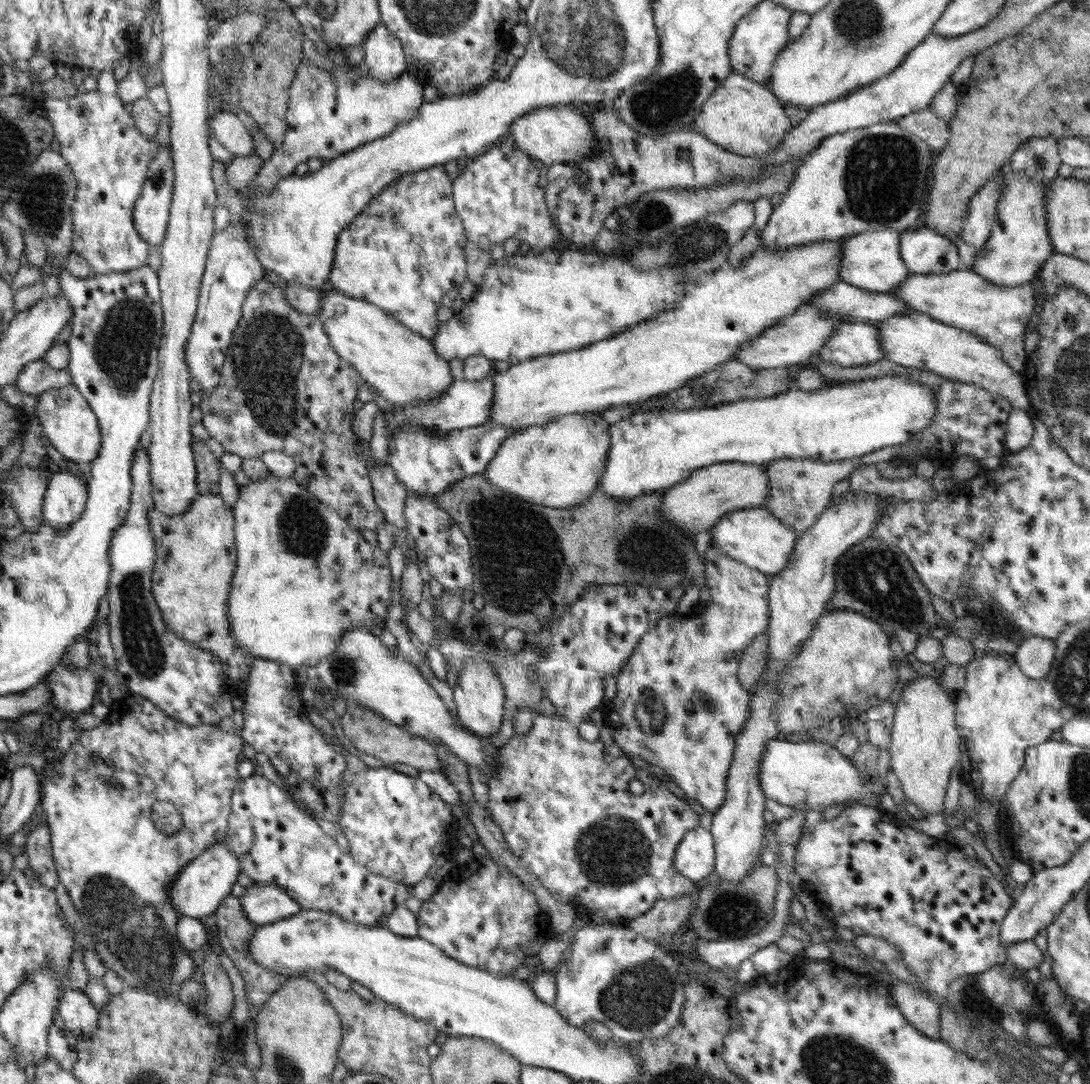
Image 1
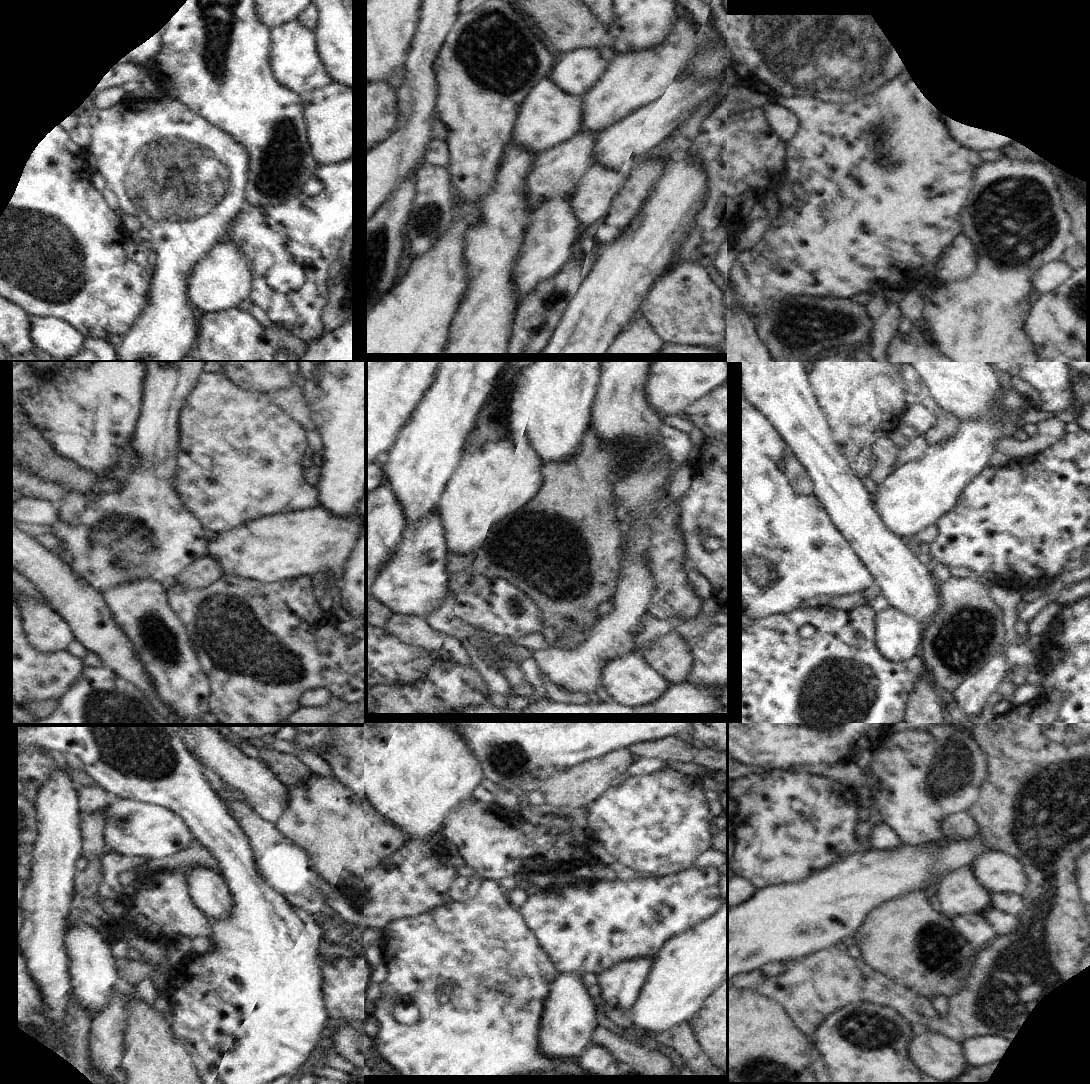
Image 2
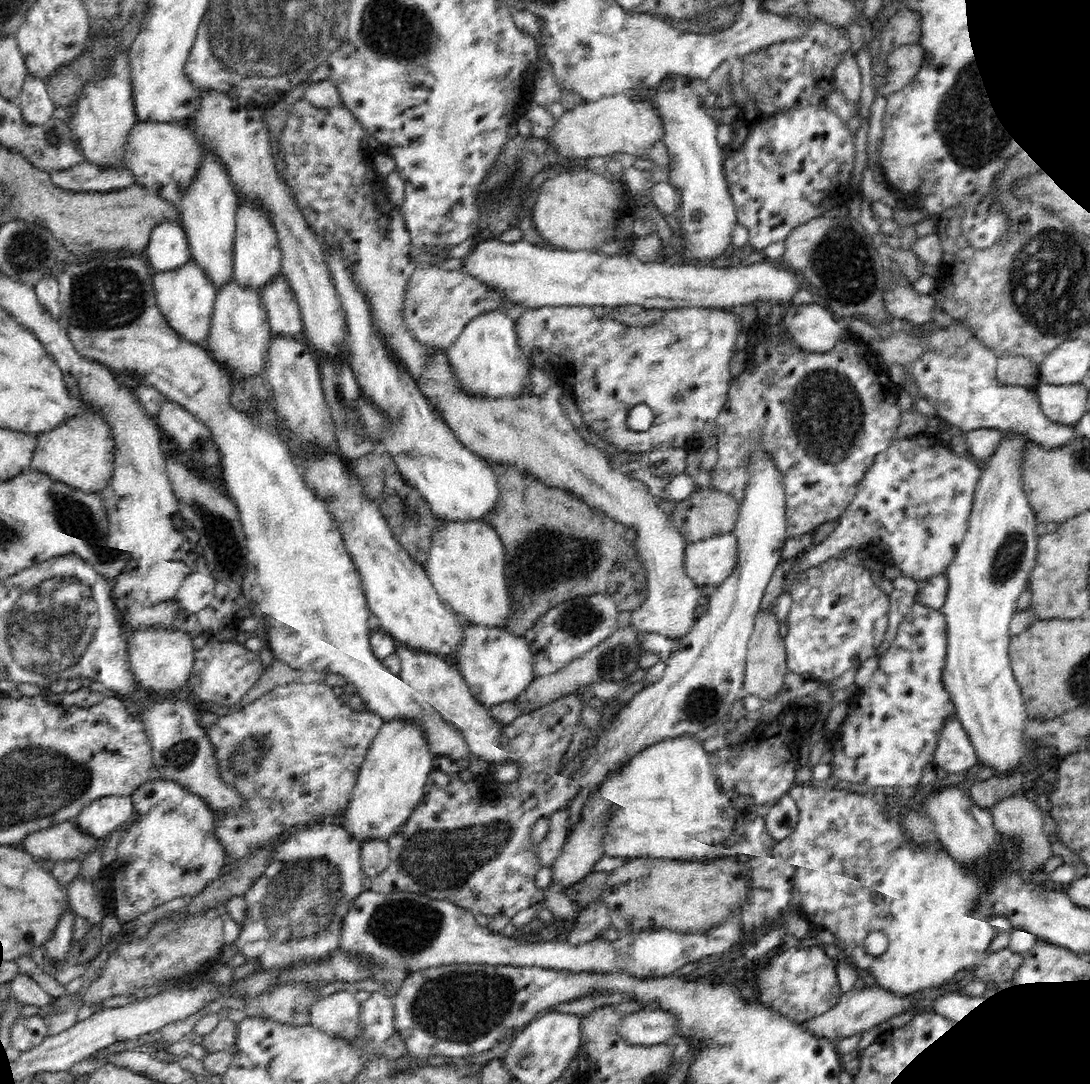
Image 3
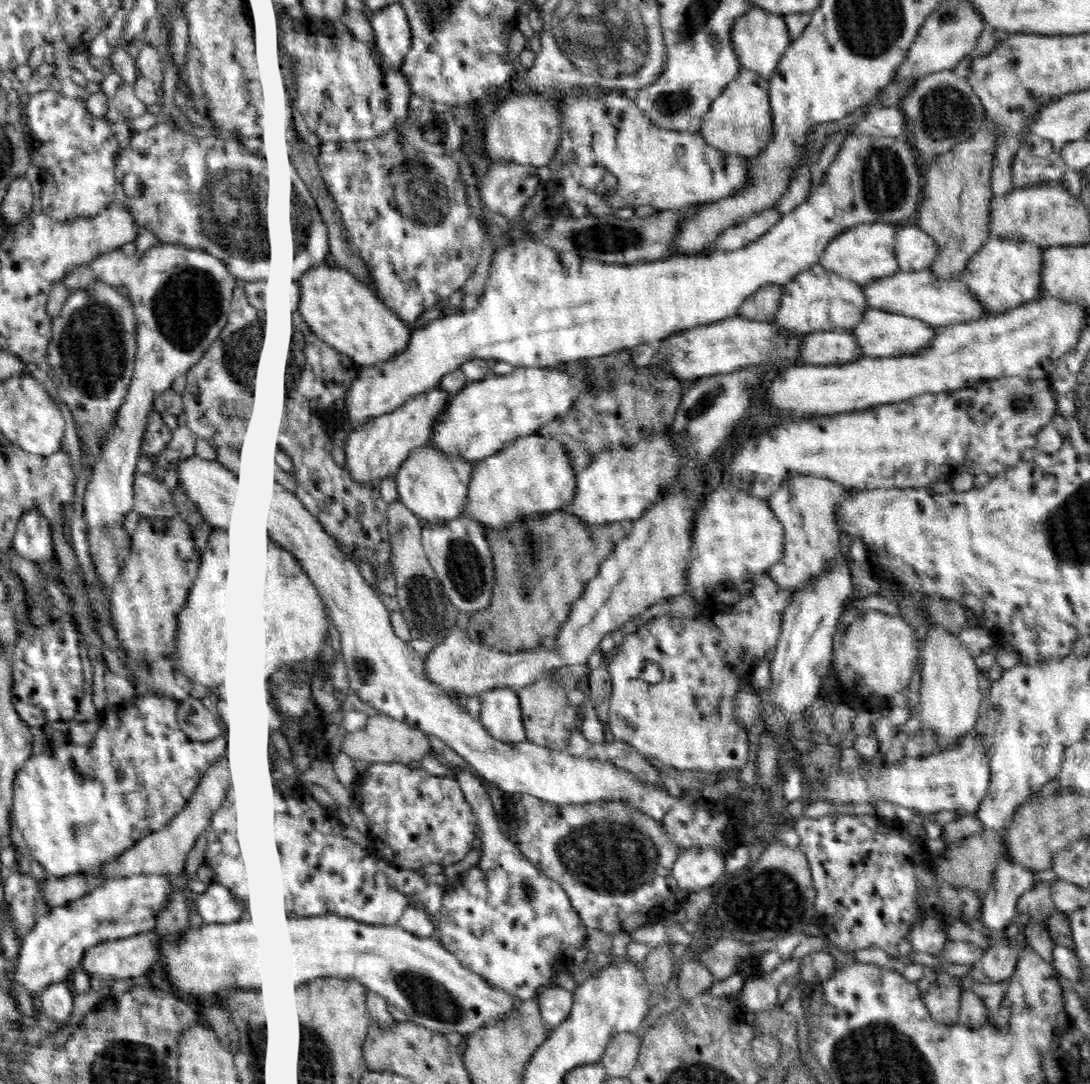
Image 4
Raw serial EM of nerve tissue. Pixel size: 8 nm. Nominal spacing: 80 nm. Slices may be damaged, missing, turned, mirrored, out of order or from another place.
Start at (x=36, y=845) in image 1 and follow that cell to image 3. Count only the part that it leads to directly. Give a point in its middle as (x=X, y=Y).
(x=998, y=966)

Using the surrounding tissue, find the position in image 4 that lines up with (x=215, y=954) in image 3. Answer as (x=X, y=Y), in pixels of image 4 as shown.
(x=213, y=118)

